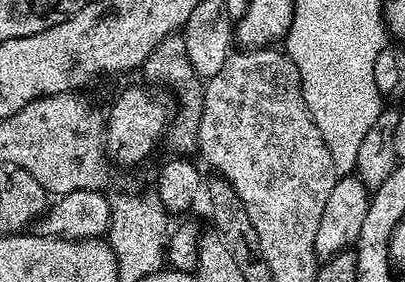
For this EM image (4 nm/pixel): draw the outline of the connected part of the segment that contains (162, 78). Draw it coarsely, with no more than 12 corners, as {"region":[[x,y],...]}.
{"region":[[182,34],[164,37],[142,65],[168,85],[177,111],[163,138],[172,154],[197,149],[204,82]]}

